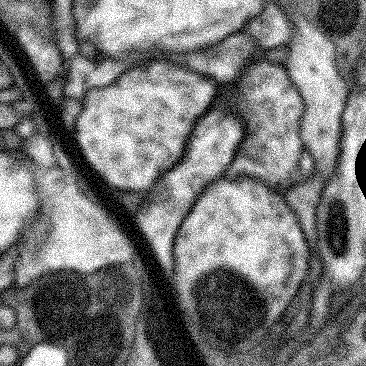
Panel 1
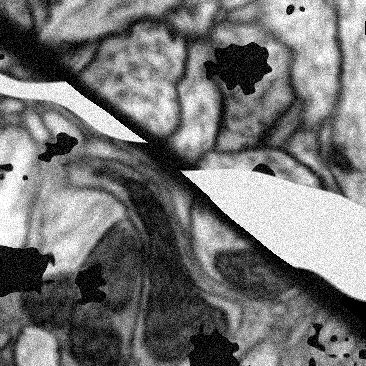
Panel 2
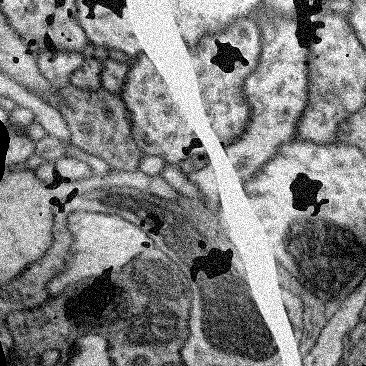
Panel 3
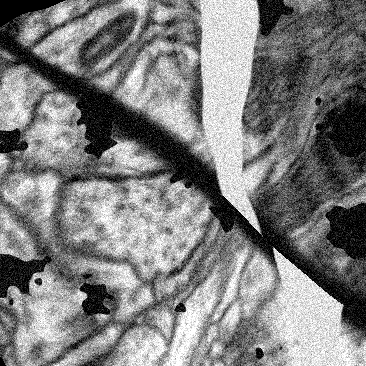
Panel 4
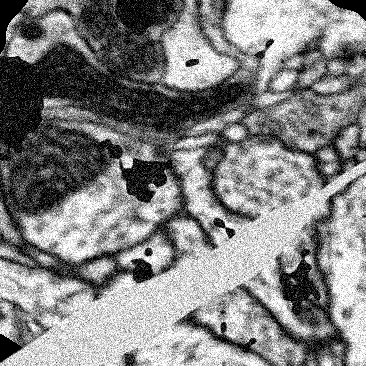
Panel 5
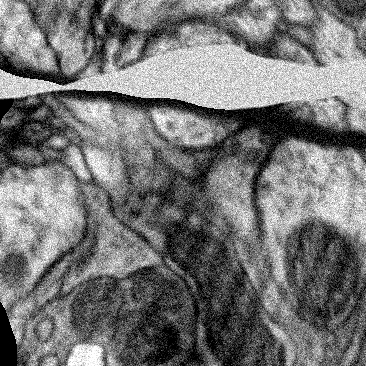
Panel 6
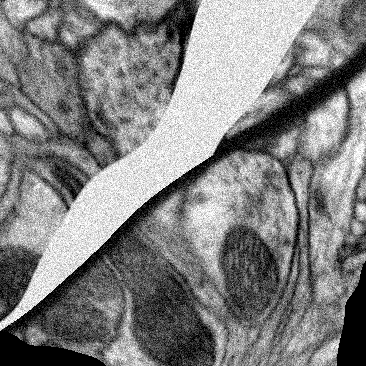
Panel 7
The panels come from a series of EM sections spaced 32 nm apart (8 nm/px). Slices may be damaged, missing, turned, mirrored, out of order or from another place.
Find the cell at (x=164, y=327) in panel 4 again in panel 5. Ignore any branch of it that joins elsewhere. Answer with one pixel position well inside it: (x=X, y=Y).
(x=344, y=141)

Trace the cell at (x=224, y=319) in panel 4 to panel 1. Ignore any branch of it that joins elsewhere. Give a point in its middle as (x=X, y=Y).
(x=36, y=147)

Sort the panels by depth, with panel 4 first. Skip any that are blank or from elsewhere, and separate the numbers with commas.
4, 1, 6, 2, 7, 3, 5

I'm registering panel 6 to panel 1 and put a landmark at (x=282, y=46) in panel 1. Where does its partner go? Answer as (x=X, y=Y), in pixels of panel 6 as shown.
(x=301, y=24)

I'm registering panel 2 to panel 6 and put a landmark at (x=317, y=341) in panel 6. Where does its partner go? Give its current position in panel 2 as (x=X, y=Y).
(x=266, y=308)

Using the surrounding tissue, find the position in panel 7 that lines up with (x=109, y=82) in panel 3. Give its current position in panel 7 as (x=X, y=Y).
(x=69, y=39)

